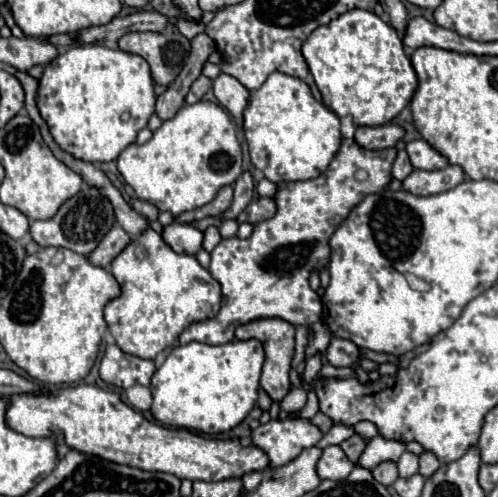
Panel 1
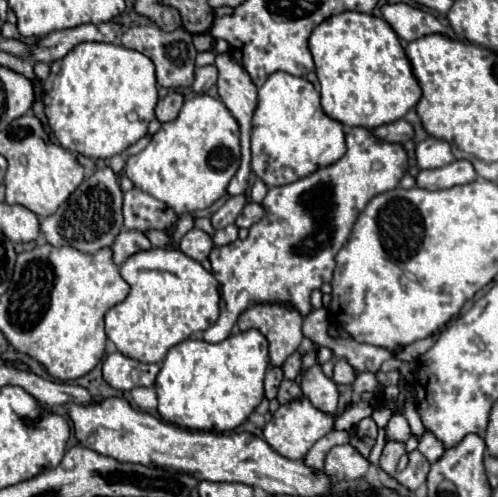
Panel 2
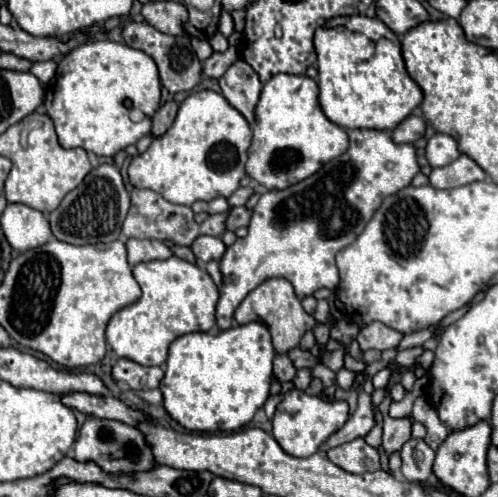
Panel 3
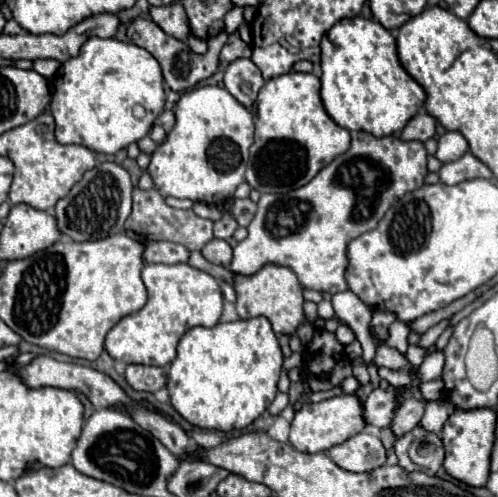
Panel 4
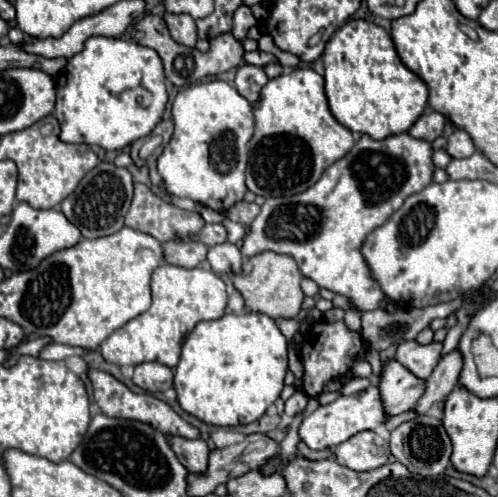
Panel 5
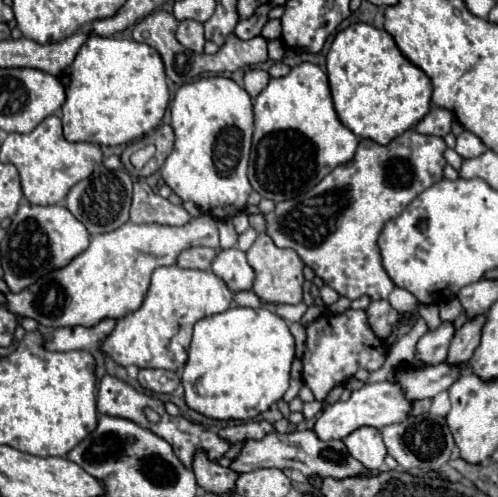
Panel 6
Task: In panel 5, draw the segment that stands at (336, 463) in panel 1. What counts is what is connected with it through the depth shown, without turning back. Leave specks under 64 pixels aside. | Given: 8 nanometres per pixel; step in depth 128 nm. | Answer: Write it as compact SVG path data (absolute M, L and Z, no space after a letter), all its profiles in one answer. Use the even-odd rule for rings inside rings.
M364 430L338 444L334 448L334 456L338 464L350 470L374 470L388 462L390 448L388 442L382 440L378 434Z

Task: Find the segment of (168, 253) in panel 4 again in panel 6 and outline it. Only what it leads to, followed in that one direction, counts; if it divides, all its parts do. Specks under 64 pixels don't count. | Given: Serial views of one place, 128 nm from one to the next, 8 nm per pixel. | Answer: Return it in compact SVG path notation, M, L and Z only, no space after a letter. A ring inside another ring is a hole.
M196 246L196 248L188 248L184 252L180 252L176 264L180 268L198 268L198 270L210 270L212 258L216 256L214 248L204 248L204 246Z

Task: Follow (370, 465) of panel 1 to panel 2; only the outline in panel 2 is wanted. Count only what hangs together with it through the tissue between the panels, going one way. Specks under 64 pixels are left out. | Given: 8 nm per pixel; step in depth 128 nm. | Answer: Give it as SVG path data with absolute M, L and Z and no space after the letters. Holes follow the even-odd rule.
M394 414L386 426L386 442L406 442L410 438L408 422L402 414Z

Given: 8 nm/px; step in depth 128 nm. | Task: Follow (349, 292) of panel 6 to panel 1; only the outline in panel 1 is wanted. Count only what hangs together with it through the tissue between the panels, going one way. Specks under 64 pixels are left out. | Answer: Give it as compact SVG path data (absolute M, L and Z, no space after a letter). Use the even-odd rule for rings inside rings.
M342 140L340 150L332 158L326 172L322 172L316 178L310 180L298 180L282 184L278 194L274 196L274 202L278 206L278 212L274 218L258 222L254 226L254 232L250 238L226 238L212 250L212 262L210 262L210 274L214 280L222 286L222 308L214 318L194 322L190 324L180 336L178 344L188 344L192 340L204 342L204 344L226 344L234 340L234 330L238 324L248 324L258 318L280 318L290 322L292 326L312 326L322 316L322 302L320 296L310 288L308 278L310 270L314 266L324 266L328 262L328 240L332 232L338 228L338 224L348 216L348 212L364 200L364 196L372 192L382 192L386 184L392 180L390 170L392 162L396 158L396 148L384 148L384 150L364 150L354 140Z

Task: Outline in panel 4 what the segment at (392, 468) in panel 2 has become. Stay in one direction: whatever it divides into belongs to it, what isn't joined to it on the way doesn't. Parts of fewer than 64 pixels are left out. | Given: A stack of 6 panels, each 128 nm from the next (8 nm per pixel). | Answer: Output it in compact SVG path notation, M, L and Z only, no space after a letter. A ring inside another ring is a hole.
M406 396L404 404L394 414L392 424L390 424L390 430L394 432L396 438L404 436L406 432L410 432L412 428L418 426L418 422L420 422L420 418L424 414L424 406L426 406L426 400L416 400L412 396Z

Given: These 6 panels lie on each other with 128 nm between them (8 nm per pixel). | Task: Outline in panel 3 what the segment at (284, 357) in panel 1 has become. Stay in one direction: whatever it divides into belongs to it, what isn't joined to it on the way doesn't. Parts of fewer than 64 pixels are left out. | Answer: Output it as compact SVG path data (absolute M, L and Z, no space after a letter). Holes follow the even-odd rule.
M272 278L266 280L264 284L260 284L256 290L252 290L242 304L236 308L234 320L238 324L248 324L248 322L262 322L268 326L272 342L274 342L274 350L276 354L288 354L292 348L298 346L300 338L304 336L304 332L308 330L308 324L316 324L314 316L308 316L298 300L298 296L294 294L294 288L288 280L284 278Z

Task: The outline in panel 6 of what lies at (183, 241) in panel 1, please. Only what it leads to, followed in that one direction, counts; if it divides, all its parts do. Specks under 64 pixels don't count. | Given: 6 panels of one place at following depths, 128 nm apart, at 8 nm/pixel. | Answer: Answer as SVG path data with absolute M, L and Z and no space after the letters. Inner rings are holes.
M238 248L220 250L212 260L212 272L220 276L232 292L250 290L254 272L246 262L246 254Z

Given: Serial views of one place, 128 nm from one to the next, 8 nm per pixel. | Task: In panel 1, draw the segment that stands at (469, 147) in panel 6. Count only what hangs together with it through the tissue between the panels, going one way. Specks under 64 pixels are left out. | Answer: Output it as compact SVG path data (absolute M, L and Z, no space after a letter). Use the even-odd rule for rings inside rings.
M412 140L410 144L406 144L406 152L410 156L410 162L414 168L420 170L440 170L448 166L448 160L444 156L440 156L426 140Z

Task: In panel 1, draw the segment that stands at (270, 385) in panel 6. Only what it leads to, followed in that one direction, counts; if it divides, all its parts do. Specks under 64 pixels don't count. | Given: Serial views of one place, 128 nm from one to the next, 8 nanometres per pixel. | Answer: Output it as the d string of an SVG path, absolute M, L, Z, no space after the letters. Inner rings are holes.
M236 340L222 346L210 346L202 342L174 346L168 358L164 360L164 364L152 376L150 392L152 392L154 402L152 402L150 412L160 424L170 426L170 428L186 428L186 430L208 434L208 436L228 432L234 426L238 426L256 404L262 364L264 364L264 350L258 340L244 340L244 342Z

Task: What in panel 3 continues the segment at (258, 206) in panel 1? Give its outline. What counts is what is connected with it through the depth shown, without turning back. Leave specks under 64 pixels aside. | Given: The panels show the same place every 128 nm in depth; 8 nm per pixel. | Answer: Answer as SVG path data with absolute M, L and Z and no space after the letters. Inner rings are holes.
M240 206L240 208L230 208L228 220L226 220L226 228L234 232L234 230L238 230L240 226L248 226L250 216L252 216L252 210L248 210L246 206Z

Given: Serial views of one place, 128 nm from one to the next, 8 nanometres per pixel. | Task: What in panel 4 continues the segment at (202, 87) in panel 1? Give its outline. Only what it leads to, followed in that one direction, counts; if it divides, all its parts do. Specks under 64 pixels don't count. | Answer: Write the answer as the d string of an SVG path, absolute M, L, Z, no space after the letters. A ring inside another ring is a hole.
M234 32L234 34L230 34L226 46L220 52L220 64L228 66L230 62L234 62L238 58L248 58L248 56L250 56L250 52L246 52L246 44L240 40L238 32Z

